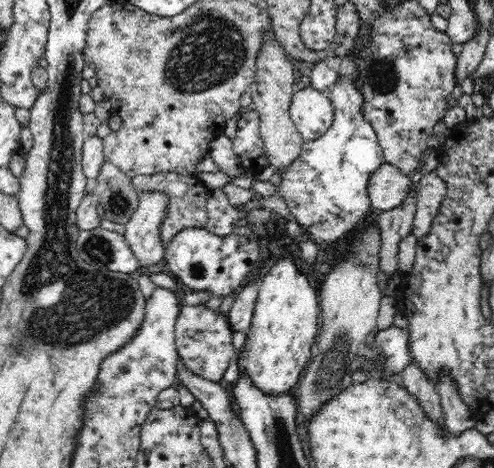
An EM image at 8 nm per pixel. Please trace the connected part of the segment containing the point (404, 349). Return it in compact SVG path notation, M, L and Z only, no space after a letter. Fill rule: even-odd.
M392 324L377 332L377 347L382 347L387 357L385 363L379 367L385 378L389 378L393 373L400 373L405 366L414 362L408 327L400 328Z

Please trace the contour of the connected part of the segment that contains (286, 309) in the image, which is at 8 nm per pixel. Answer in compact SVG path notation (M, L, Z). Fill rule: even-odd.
M290 259L279 260L261 280L256 304L253 310L246 338L238 354L239 374L245 374L249 381L270 398L280 398L300 382L302 372L311 362L312 344L316 342L318 328L318 298L305 274L301 274Z

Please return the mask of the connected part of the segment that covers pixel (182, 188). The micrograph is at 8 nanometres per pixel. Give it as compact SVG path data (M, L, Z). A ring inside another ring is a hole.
M168 172L154 175L138 175L133 178L136 185L136 193L140 191L155 191L162 190L168 193L170 197L170 204L168 204L169 215L162 226L161 233L162 242L168 246L170 240L174 238L178 232L184 228L205 228L208 221L207 214L207 198L209 187L204 186L202 181L195 177L195 175L183 175L176 172Z

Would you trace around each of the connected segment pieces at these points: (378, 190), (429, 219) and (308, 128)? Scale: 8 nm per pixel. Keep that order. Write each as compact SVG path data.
M386 162L368 180L368 194L375 213L400 209L410 190L410 175Z
M430 172L420 179L416 215L411 231L417 241L422 241L431 232L432 224L440 211L446 191L446 185L435 172Z
M311 85L295 91L289 113L306 141L320 138L334 122L334 105L328 92Z

